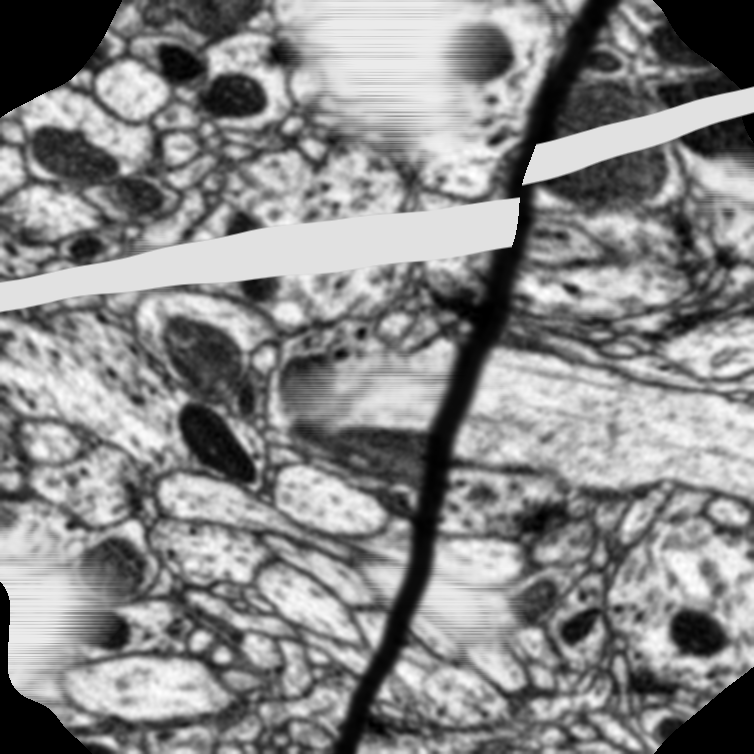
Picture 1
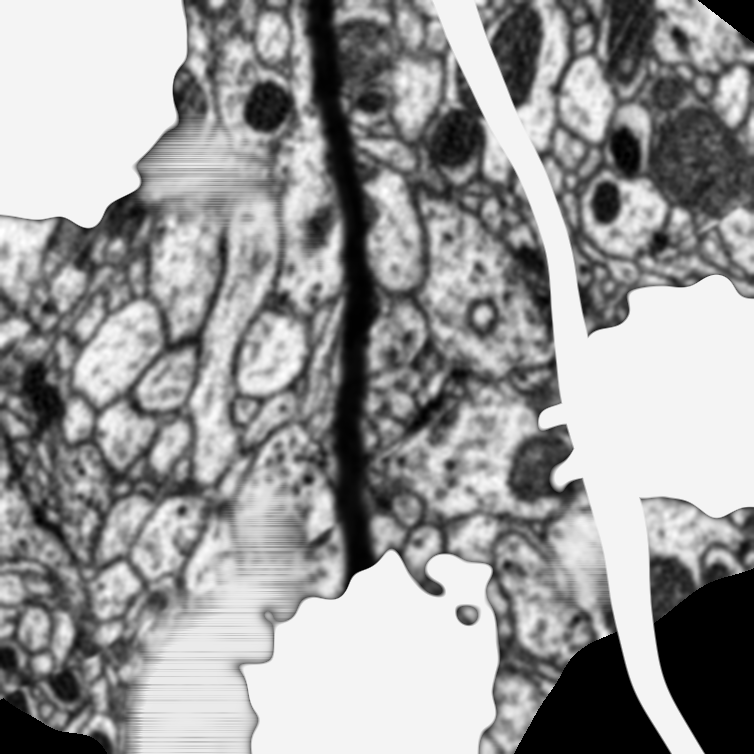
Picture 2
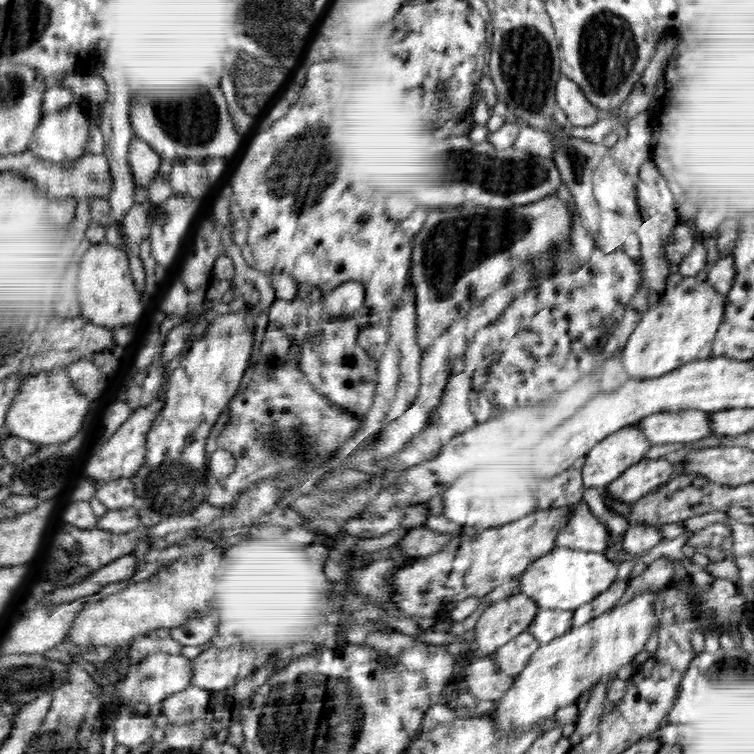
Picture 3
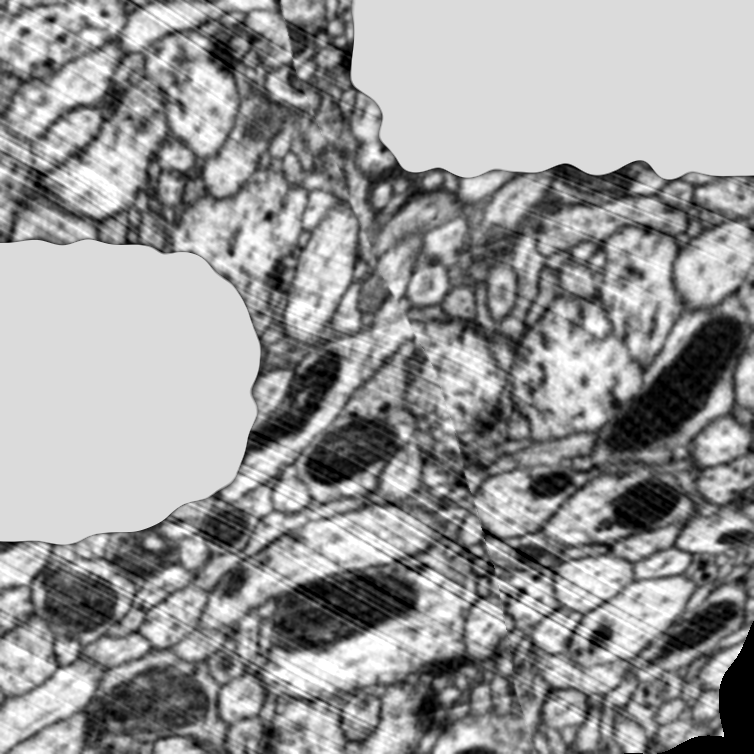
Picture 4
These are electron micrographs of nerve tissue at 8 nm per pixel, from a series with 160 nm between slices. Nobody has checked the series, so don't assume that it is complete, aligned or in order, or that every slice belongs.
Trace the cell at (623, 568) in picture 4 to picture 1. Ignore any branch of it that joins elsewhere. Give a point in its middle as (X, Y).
(299, 598)

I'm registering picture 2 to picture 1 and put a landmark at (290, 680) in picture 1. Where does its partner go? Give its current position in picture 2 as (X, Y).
(41, 315)

